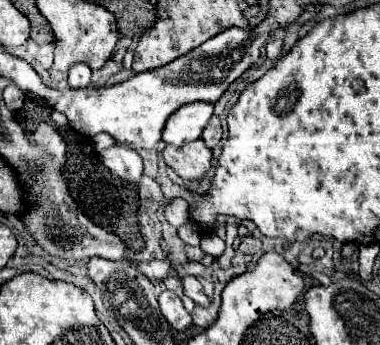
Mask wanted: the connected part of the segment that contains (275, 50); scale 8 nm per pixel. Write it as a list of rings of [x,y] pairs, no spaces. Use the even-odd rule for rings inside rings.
[[[273,39],[273,41],[269,41],[266,46],[266,56],[276,61],[282,55],[283,45],[285,45],[283,39]]]

